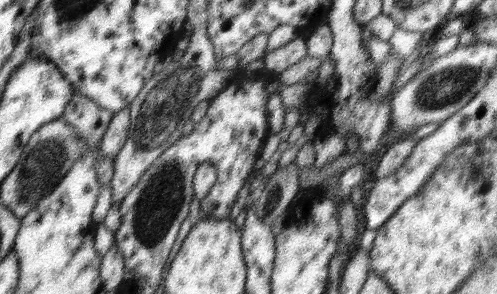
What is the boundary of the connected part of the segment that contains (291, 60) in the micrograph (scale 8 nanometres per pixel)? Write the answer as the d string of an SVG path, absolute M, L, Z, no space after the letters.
M298 36L285 45L266 53L263 63L269 73L281 74L307 56L306 40L302 36Z

